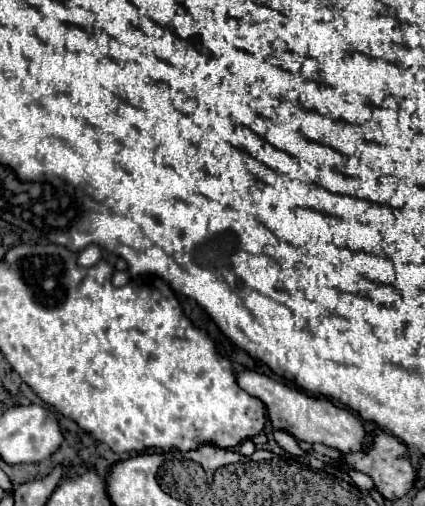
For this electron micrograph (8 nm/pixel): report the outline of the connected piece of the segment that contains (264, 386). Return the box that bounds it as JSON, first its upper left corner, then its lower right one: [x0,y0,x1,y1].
[238,370,370,454]

